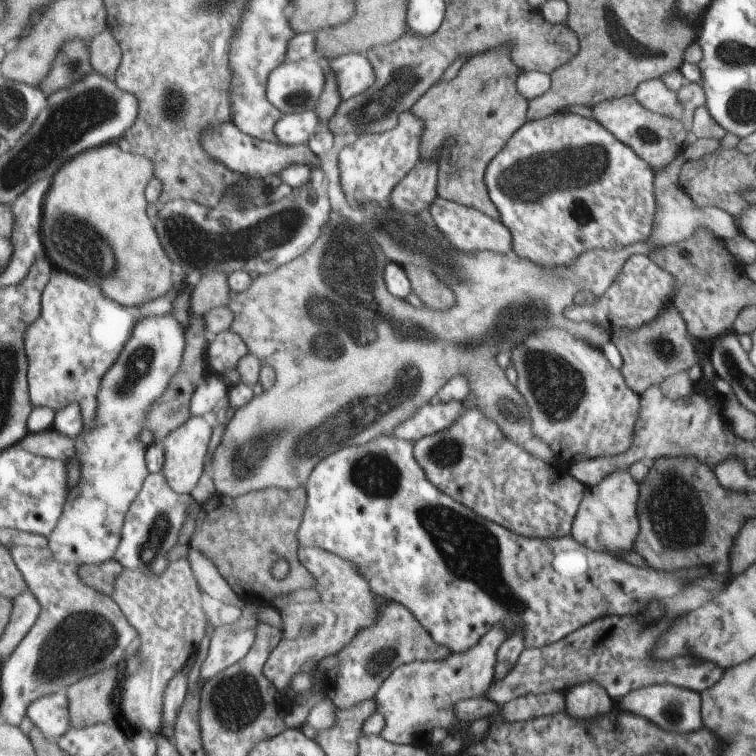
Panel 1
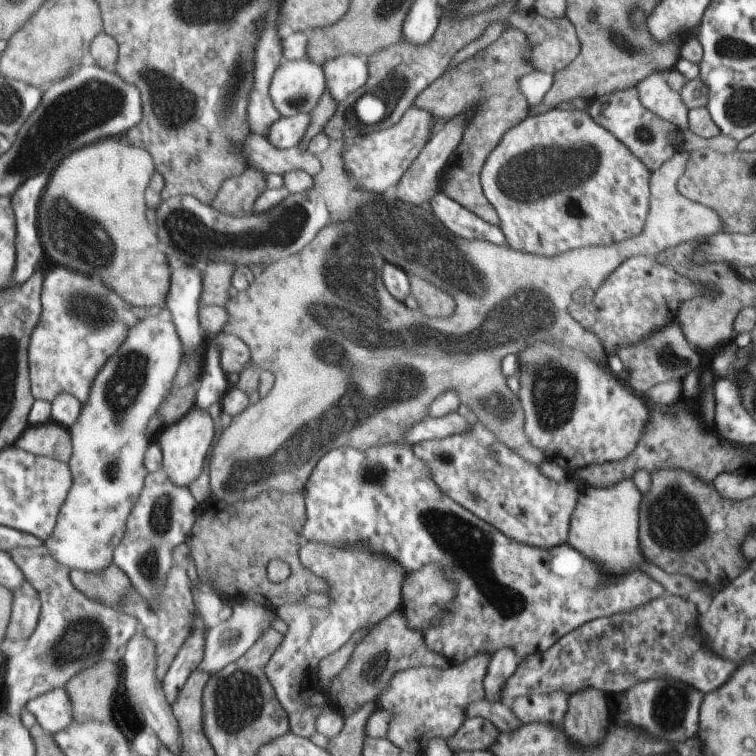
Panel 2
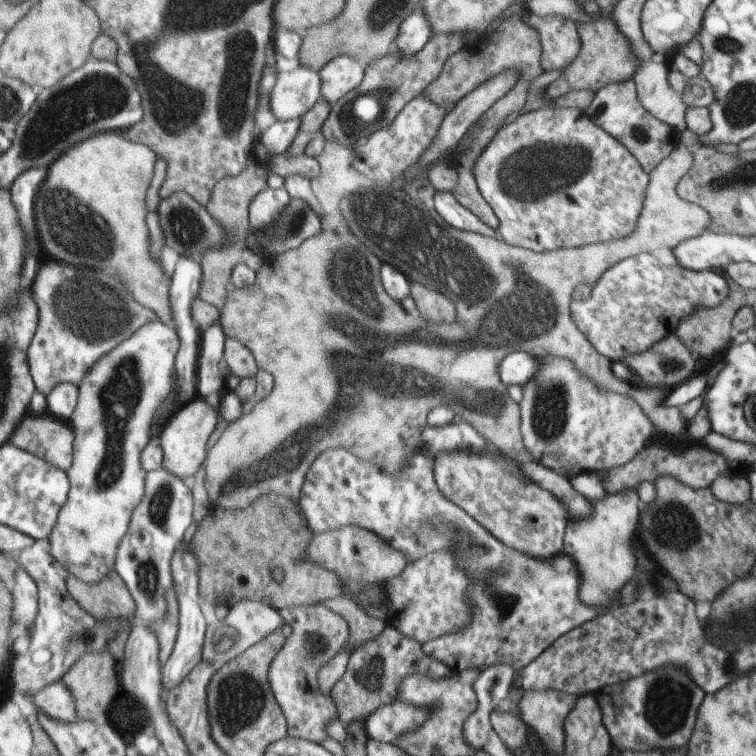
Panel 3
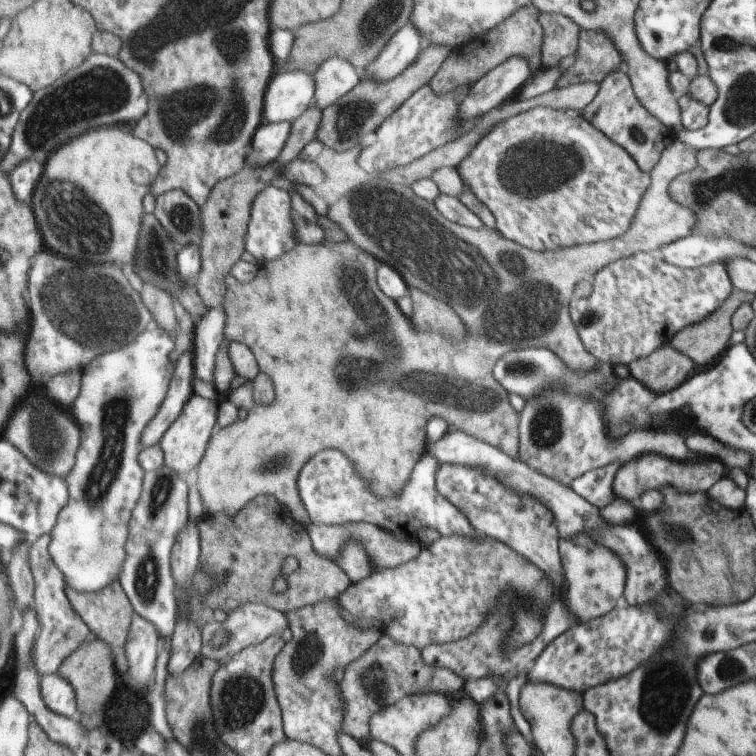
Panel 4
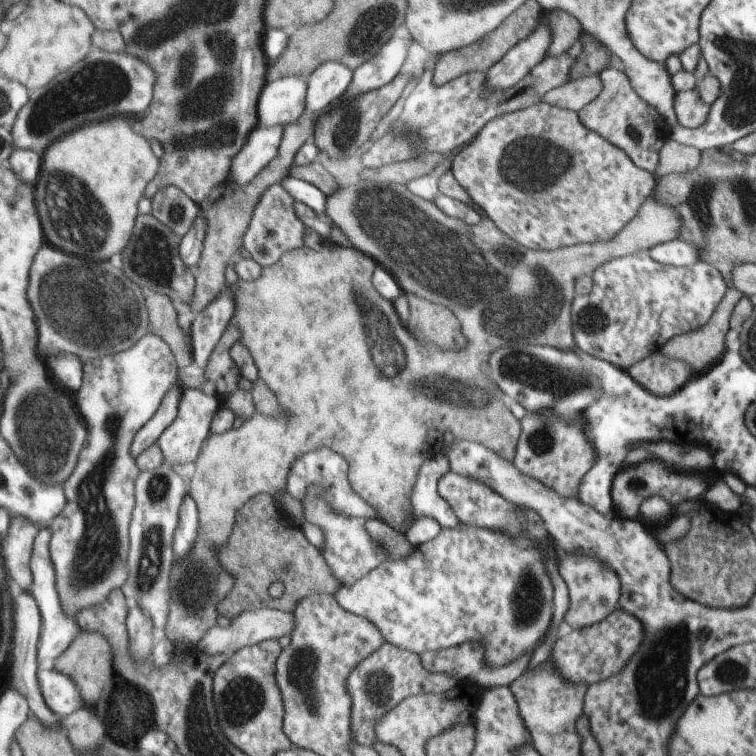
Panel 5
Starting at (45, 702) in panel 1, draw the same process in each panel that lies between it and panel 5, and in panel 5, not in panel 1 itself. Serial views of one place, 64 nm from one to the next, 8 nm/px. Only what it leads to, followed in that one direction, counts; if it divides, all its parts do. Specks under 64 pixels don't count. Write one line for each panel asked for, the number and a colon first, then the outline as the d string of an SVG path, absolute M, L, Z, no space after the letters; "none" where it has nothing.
2: M57 688L33 700L27 710L35 716L37 724L41 724L51 736L67 730L75 722L75 708L69 692L65 688Z
3: M63 680L51 684L41 694L37 694L29 708L39 714L45 714L51 720L57 720L61 724L73 724L75 720L79 720L75 694Z
4: M59 674L53 676L45 676L45 680L41 682L43 688L43 700L45 704L59 716L65 716L69 720L79 716L79 700L77 700L77 692L75 686L65 680Z
5: M39 670L41 692L49 704L49 708L59 716L59 720L67 720L75 712L85 708L85 698L75 680L63 672L55 670Z

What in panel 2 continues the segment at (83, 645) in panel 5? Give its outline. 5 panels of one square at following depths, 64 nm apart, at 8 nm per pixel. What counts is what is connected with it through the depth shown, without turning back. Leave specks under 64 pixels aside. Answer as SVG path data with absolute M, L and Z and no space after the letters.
M99 662L93 668L77 674L65 690L75 708L75 722L107 722L111 720L111 706L121 684L121 668L117 662Z

